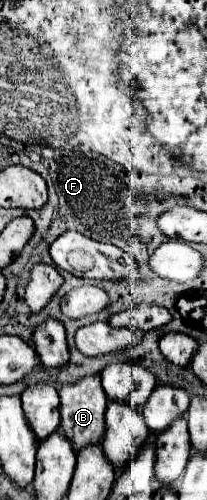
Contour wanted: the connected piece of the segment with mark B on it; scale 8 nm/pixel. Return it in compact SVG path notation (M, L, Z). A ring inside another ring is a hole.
M90 374L80 378L74 384L64 384L60 390L60 426L66 436L72 440L74 450L80 450L84 444L96 442L104 436L104 410L106 410L106 392L100 384L100 374Z

